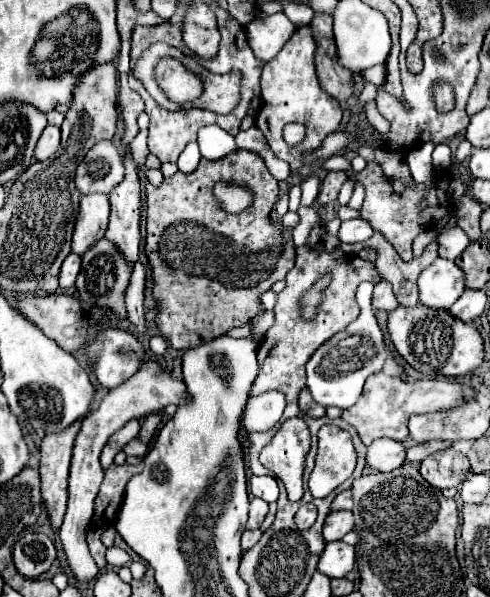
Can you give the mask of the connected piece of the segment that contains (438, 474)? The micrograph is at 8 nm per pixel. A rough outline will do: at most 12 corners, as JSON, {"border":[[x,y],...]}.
{"border":[[454,447],[420,463],[420,475],[436,489],[458,487],[470,471]]}

